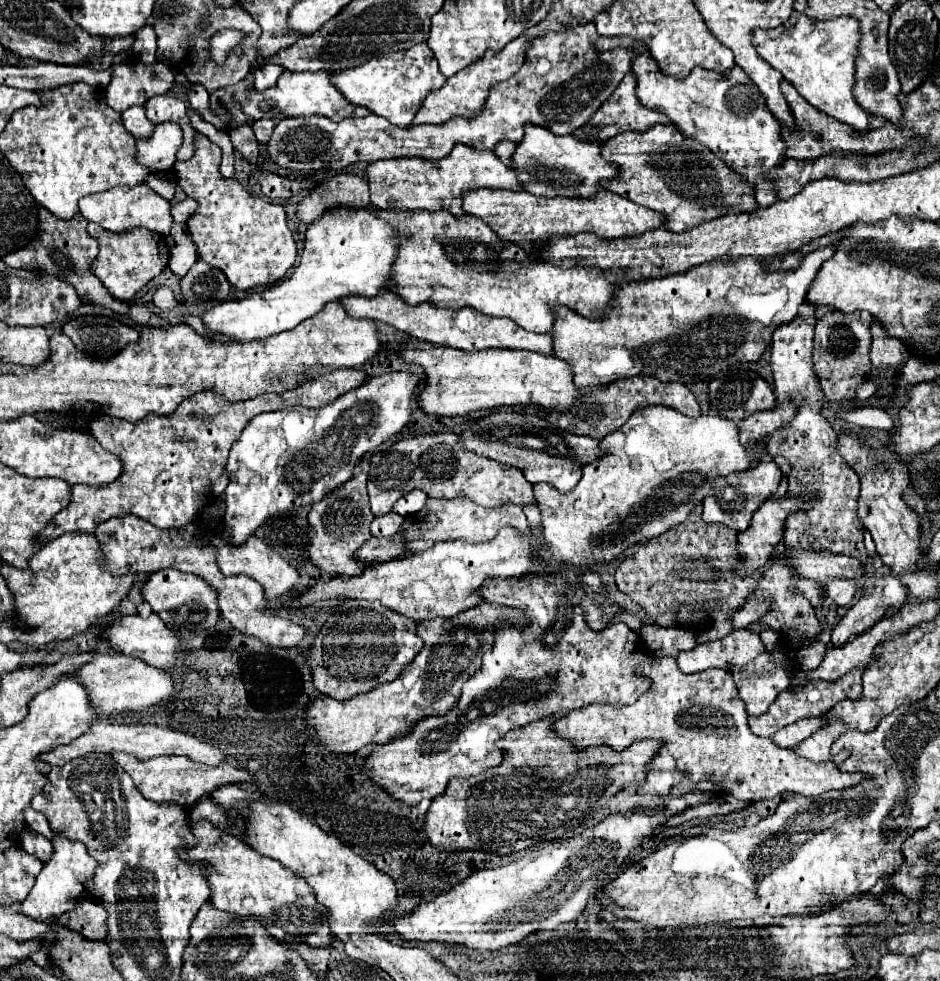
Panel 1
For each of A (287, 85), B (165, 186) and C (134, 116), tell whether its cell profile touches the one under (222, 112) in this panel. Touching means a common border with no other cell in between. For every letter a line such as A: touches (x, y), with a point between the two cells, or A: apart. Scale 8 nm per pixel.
A: touches (241, 103)
B: apart
C: apart

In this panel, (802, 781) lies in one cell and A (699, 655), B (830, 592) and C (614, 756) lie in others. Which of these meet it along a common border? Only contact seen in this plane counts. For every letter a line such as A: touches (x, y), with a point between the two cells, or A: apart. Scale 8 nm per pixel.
A: touches (699, 670)
B: apart
C: touches (603, 743)

